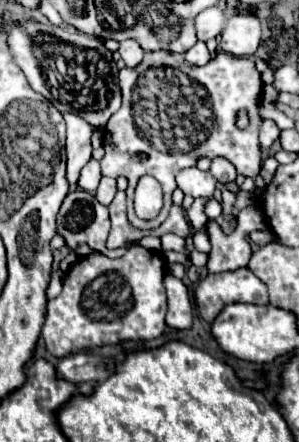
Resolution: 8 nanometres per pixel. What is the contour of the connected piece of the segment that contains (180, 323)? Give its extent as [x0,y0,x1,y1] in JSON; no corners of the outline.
[163,272,193,328]

